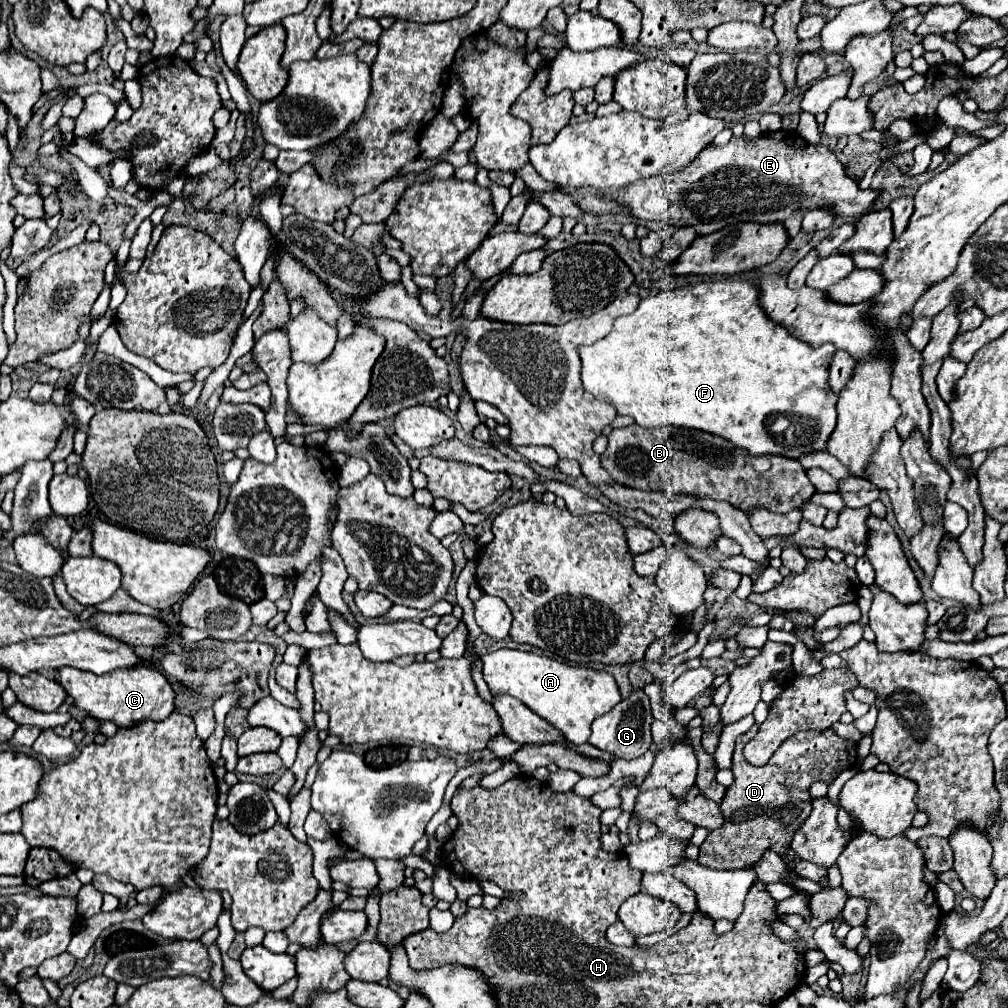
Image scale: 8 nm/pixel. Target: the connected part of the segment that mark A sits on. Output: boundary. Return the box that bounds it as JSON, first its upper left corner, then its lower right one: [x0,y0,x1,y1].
[481,650,621,744]

